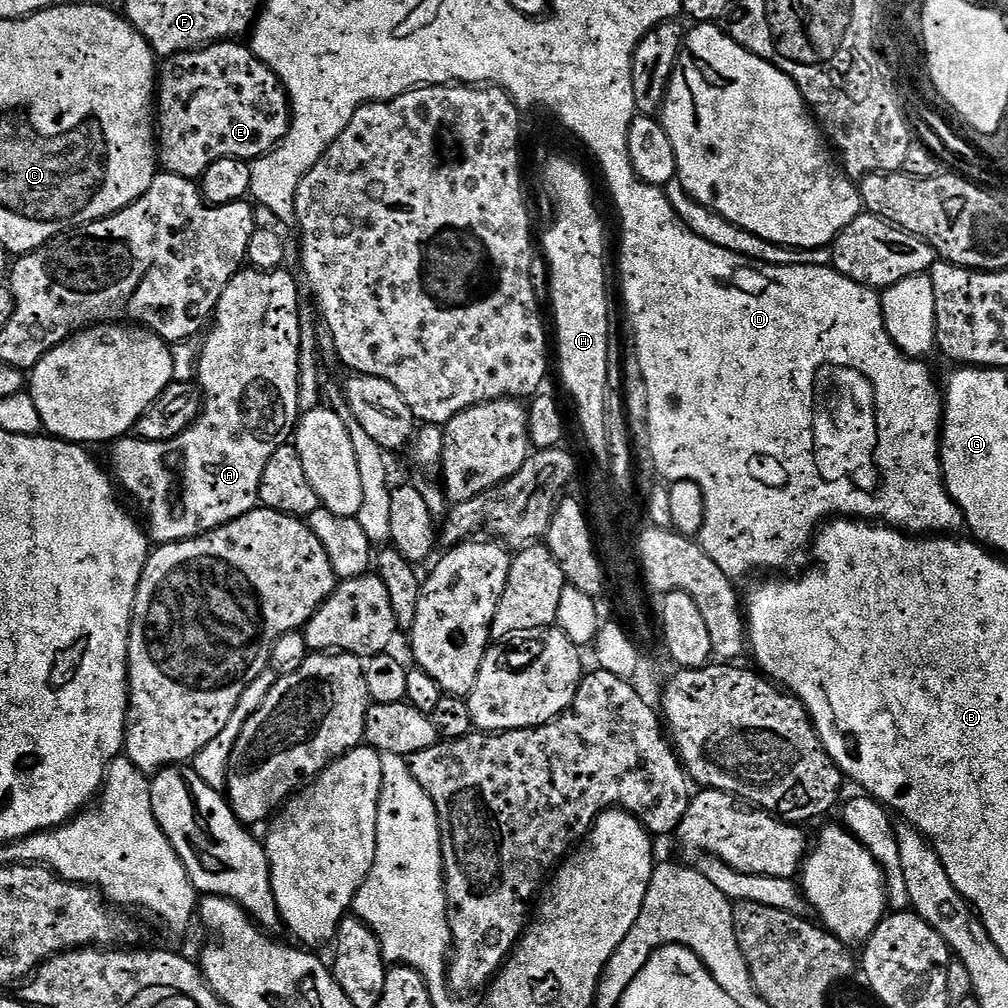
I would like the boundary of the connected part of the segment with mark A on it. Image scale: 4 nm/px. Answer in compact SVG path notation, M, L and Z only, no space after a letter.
M248 266L237 272L234 278L230 278L226 290L222 290L222 298L216 303L214 323L211 325L211 328L213 327L212 333L210 333L210 328L207 335L203 337L203 340L205 339L204 348L202 344L198 352L198 387L204 398L204 407L199 418L182 435L175 436L172 440L163 440L153 444L147 442L135 442L136 444L116 442L111 445L111 475L123 491L125 488L144 507L145 517L143 516L143 519L146 521L147 531L157 545L177 544L179 540L194 540L198 536L207 536L216 528L234 522L234 518L242 518L242 514L253 512L260 504L262 470L266 470L266 462L270 462L274 450L278 450L282 445L293 439L296 425L302 415L300 407L300 325L302 317L300 317L300 288L296 285L295 278L284 271L264 272L260 268Z

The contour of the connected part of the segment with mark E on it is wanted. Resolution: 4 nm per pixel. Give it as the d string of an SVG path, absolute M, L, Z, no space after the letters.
M217 42L205 44L203 48L191 48L188 52L179 52L163 61L158 72L158 164L163 171L173 172L188 180L196 180L214 162L222 158L238 158L249 162L257 160L267 152L272 151L286 138L288 129L292 126L292 110L288 103L288 94L280 85L280 79L275 76L265 64L252 53L251 47L240 45L240 42Z

